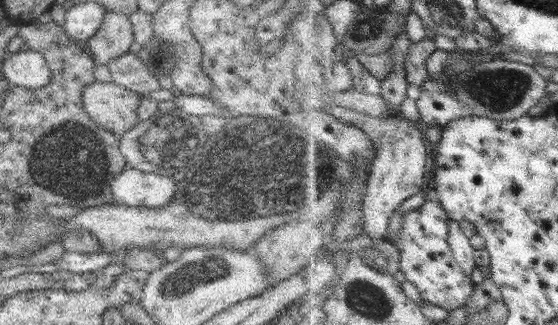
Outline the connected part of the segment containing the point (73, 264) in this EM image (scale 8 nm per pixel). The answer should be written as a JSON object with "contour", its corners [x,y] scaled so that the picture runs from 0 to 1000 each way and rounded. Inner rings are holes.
{"contour":[[[185,760],[183,772],[172,782],[142,782],[116,769],[116,778],[106,797],[95,800],[93,812],[106,834],[125,834],[134,846],[156,846],[181,834],[195,815],[199,782],[204,778],[192,775]]]}

